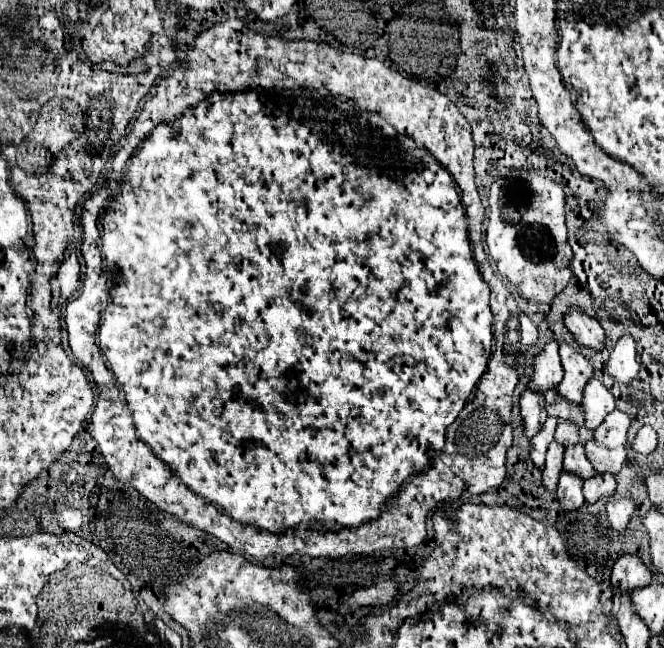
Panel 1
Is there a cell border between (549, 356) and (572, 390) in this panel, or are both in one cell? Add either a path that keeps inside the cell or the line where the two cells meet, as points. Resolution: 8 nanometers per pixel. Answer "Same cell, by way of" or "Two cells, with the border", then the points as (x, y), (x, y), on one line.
Two cells, with the border (557, 389), (557, 386), (559, 386), (559, 384), (563, 381), (564, 378), (564, 368), (561, 364), (561, 355), (559, 354), (558, 341)

